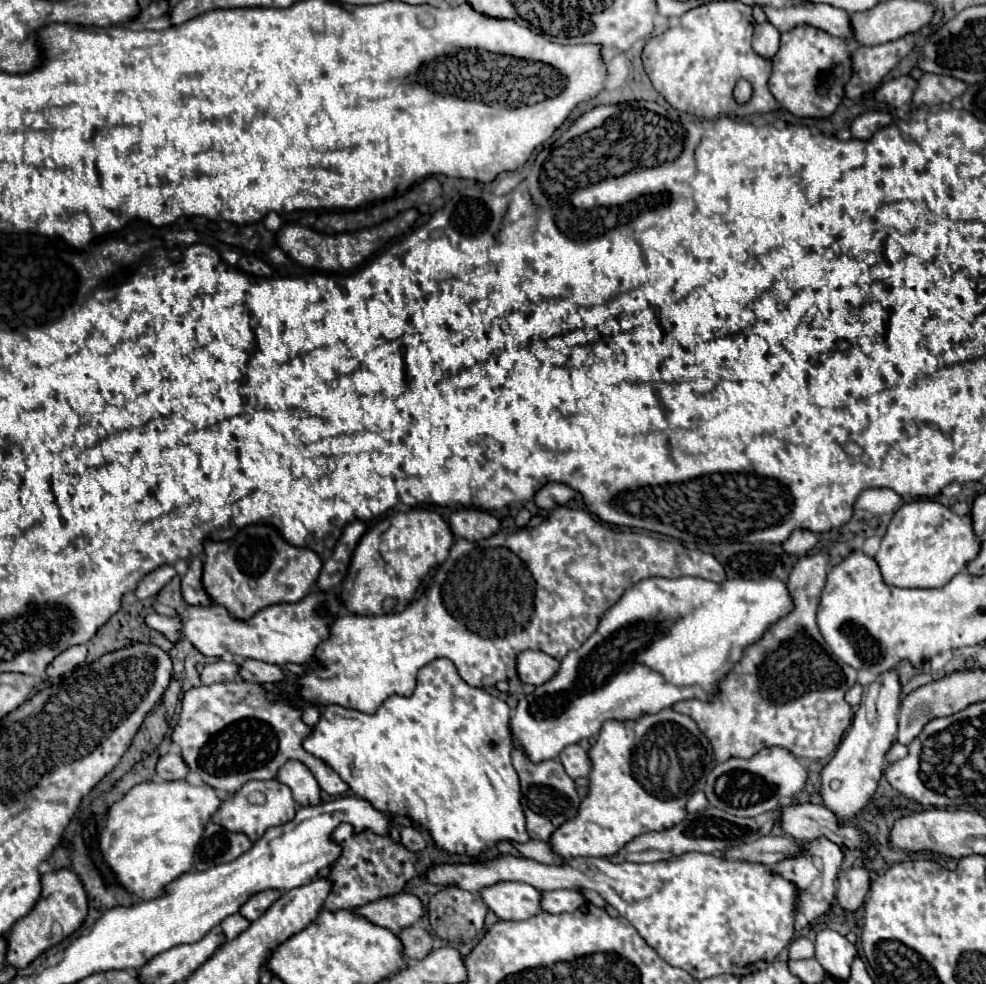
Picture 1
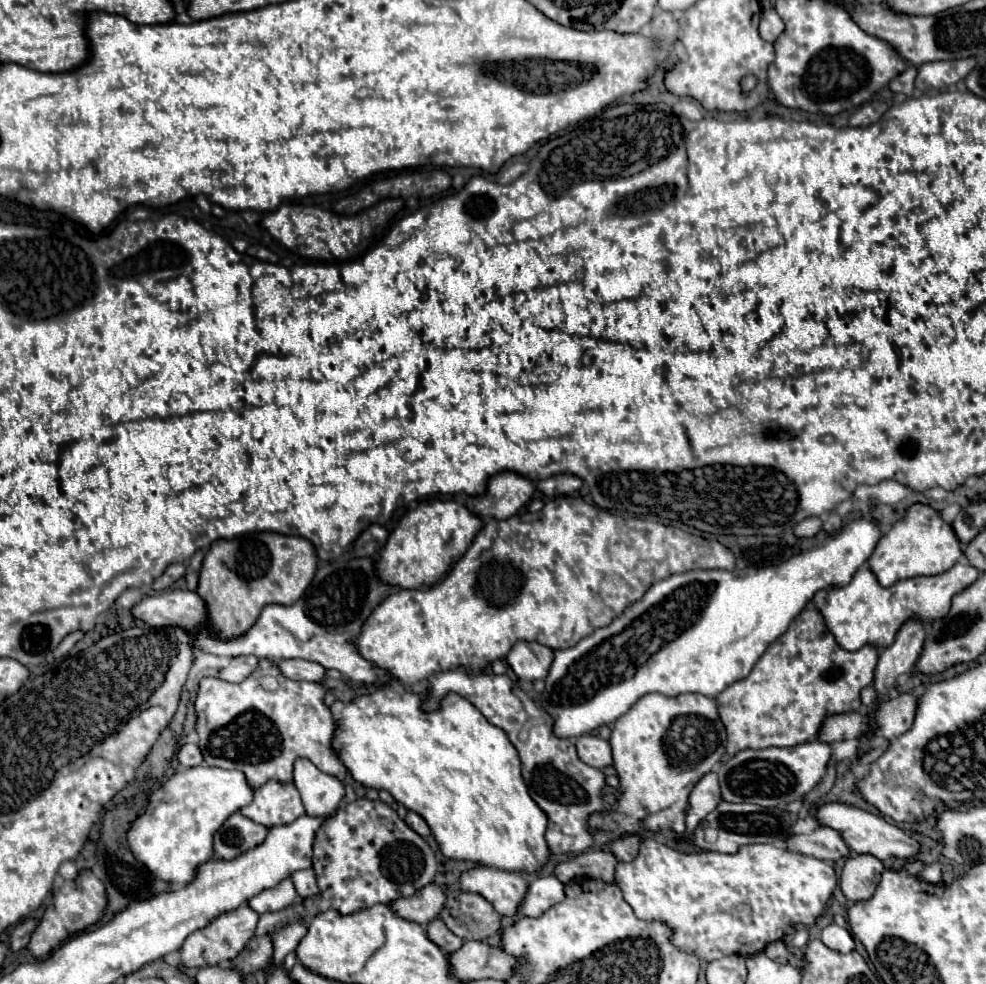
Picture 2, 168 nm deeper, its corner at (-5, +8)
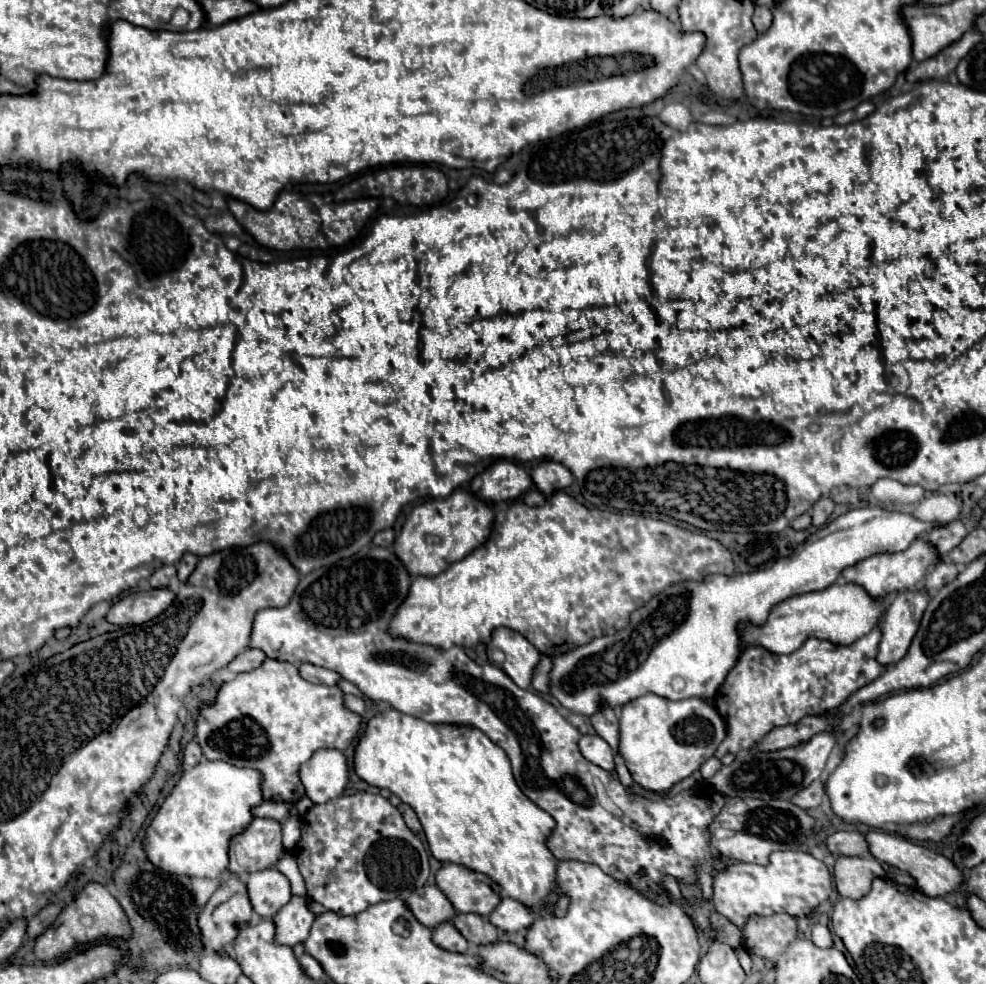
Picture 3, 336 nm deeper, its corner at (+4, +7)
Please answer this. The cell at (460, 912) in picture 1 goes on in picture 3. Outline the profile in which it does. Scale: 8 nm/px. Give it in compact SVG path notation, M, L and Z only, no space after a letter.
M456 912L450 922L468 940L468 944L472 948L482 946L482 944L492 944L492 942L498 940L496 926L490 920L482 918L480 914L474 914L474 912L460 914L460 912Z

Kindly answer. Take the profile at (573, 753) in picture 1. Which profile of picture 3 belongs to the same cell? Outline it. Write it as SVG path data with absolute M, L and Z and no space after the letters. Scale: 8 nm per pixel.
M582 736L578 740L578 748L588 762L592 762L604 770L614 770L612 748L600 736Z

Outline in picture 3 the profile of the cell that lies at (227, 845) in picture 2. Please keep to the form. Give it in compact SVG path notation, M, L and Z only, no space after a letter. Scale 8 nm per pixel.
M254 818L240 834L230 840L228 848L232 874L250 874L270 868L284 856L280 824L266 818Z

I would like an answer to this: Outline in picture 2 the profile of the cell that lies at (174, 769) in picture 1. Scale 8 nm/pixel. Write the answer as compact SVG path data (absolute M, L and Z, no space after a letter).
M183 745L177 753L177 759L183 767L195 767L195 765L201 765L203 763L203 755L201 755L201 749L197 745Z

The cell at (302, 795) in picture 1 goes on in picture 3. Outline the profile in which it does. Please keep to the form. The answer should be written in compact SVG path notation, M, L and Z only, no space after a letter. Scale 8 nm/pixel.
M318 750L316 756L312 756L306 764L300 766L298 776L302 780L302 786L306 790L306 796L314 804L324 804L330 798L338 798L346 784L348 784L348 766L346 766L346 756L340 750Z

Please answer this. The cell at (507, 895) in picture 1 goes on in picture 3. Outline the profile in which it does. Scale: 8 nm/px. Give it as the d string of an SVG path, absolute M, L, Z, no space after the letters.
M444 864L436 874L436 884L458 912L476 912L488 918L500 904L500 886L490 876L466 866Z

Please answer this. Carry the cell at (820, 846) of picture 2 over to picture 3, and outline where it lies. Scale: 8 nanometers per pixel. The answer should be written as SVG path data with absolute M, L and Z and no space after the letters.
M832 832L824 846L834 856L868 856L868 846L860 832Z

